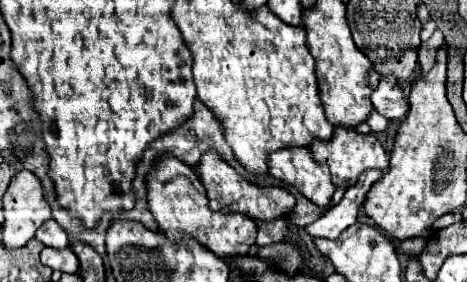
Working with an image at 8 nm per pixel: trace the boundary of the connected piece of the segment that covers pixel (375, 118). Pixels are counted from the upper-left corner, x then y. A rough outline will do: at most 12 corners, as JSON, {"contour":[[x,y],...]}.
{"contour":[[372,109],[368,125],[374,133],[384,131],[388,121]]}

